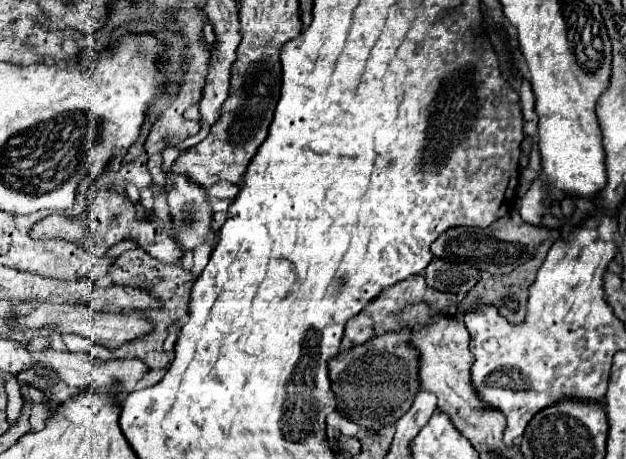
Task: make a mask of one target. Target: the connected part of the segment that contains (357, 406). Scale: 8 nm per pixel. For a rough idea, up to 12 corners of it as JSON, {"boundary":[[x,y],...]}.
{"boundary":[[401,331],[329,363],[337,411],[373,431],[419,389]]}

